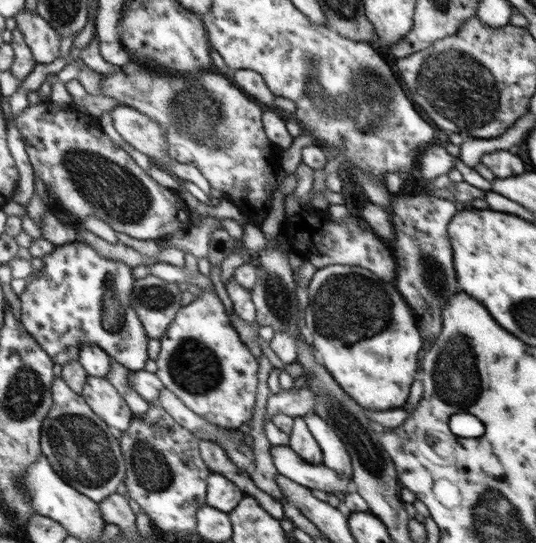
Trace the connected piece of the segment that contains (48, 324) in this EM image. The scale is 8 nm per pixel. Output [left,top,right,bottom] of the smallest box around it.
[19,239,148,371]

